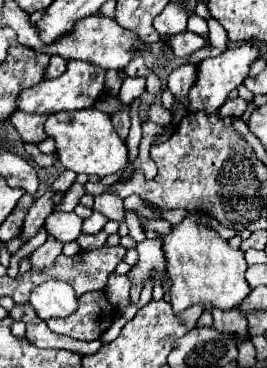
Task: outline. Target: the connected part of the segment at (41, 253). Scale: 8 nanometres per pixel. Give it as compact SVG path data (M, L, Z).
M50 236L40 248L34 250L34 254L32 254L32 266L34 268L50 268L60 252L62 252L62 242L54 240Z

